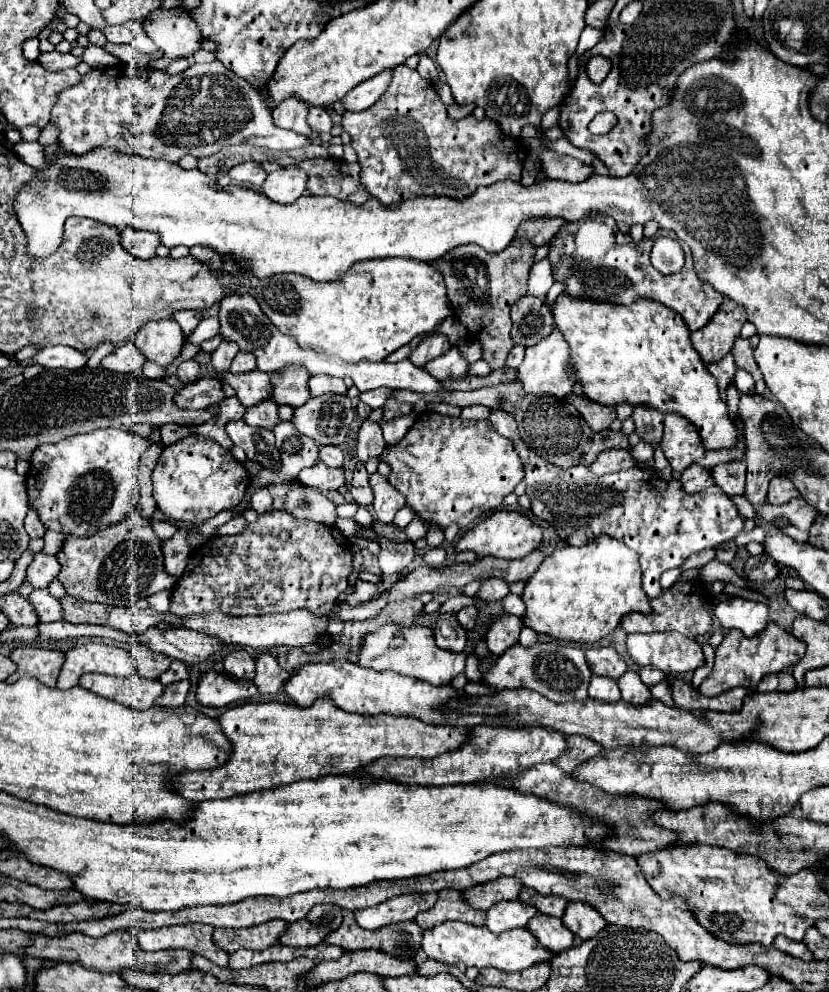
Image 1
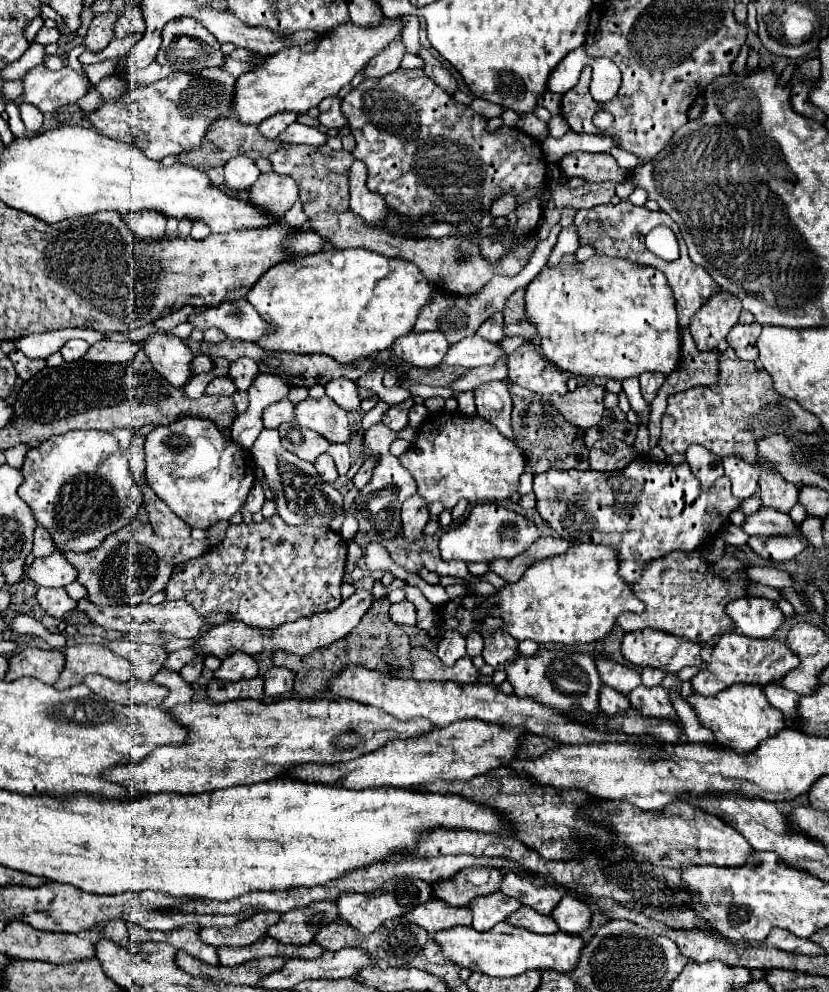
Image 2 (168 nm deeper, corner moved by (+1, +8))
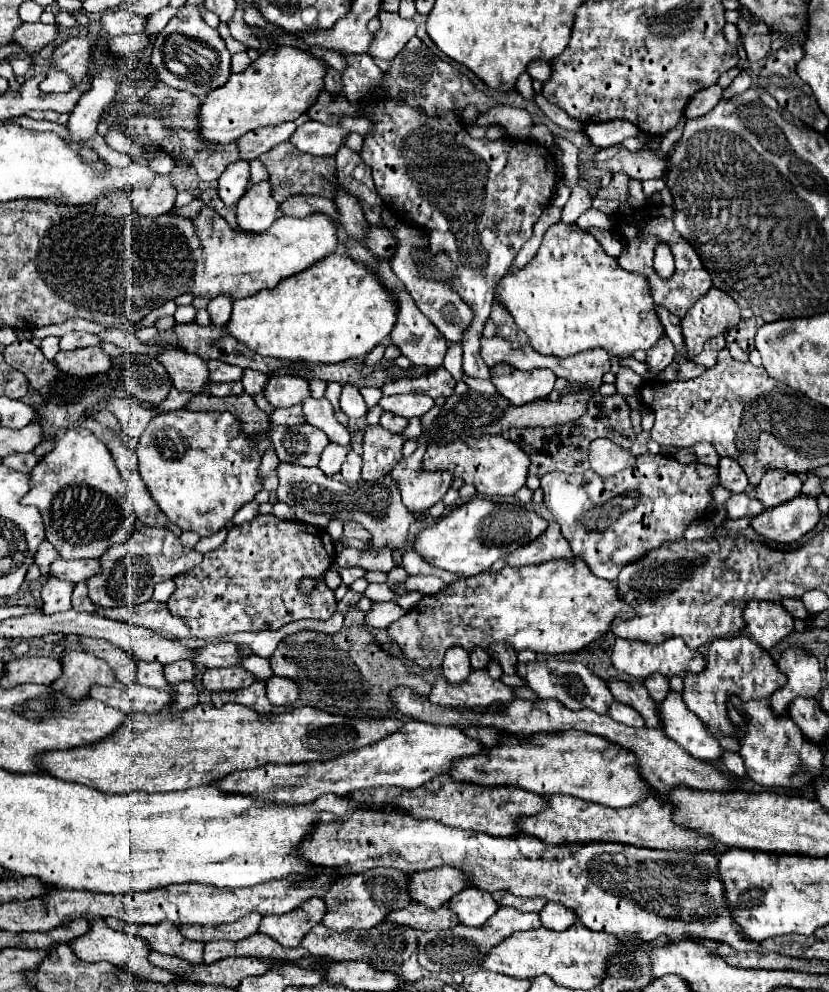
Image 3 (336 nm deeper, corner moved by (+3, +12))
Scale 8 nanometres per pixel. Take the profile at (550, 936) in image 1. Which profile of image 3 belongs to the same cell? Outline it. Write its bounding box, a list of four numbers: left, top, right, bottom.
[418,907,540,973]

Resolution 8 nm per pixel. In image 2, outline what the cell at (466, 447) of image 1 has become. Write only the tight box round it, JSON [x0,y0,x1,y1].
[400,411,526,509]

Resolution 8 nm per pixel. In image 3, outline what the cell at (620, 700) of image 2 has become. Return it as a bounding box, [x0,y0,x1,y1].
[608,701,644,727]

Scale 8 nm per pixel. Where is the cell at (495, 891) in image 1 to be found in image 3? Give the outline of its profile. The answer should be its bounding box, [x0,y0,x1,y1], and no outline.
[408,867,466,909]

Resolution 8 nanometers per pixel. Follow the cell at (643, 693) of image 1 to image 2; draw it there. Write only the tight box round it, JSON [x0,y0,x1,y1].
[628,685,676,719]

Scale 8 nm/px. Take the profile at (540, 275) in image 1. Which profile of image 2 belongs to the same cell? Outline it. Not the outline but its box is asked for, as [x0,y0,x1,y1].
[546,225,578,267]

